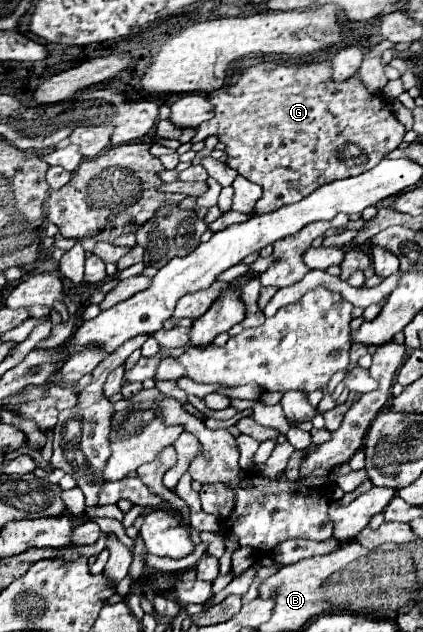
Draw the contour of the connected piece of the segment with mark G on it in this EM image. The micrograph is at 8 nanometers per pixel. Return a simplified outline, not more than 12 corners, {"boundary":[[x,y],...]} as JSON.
{"boundary":[[328,62],[254,64],[210,94],[252,214],[374,168],[406,128]]}

